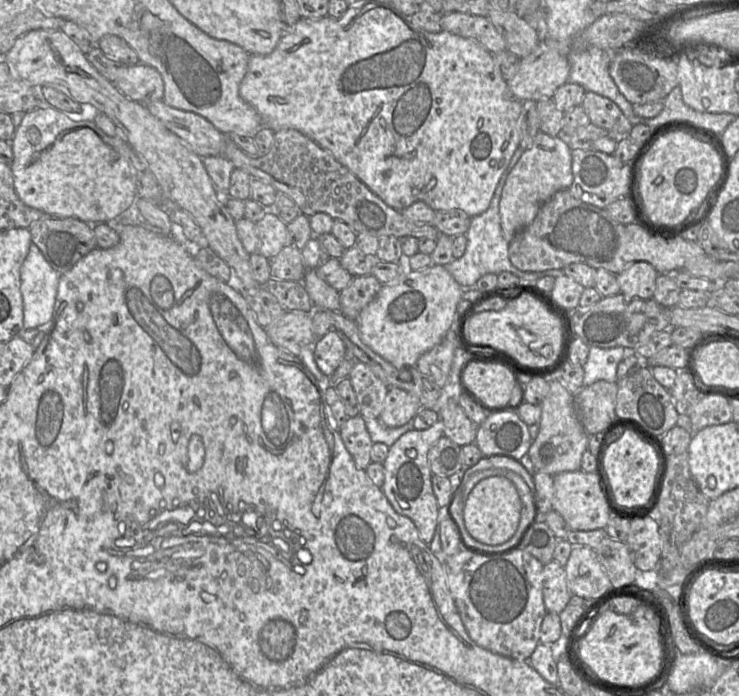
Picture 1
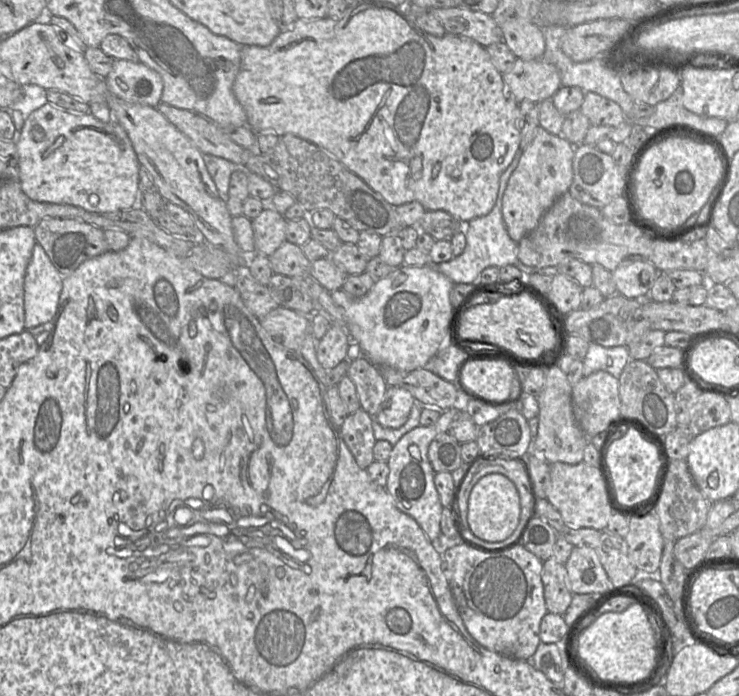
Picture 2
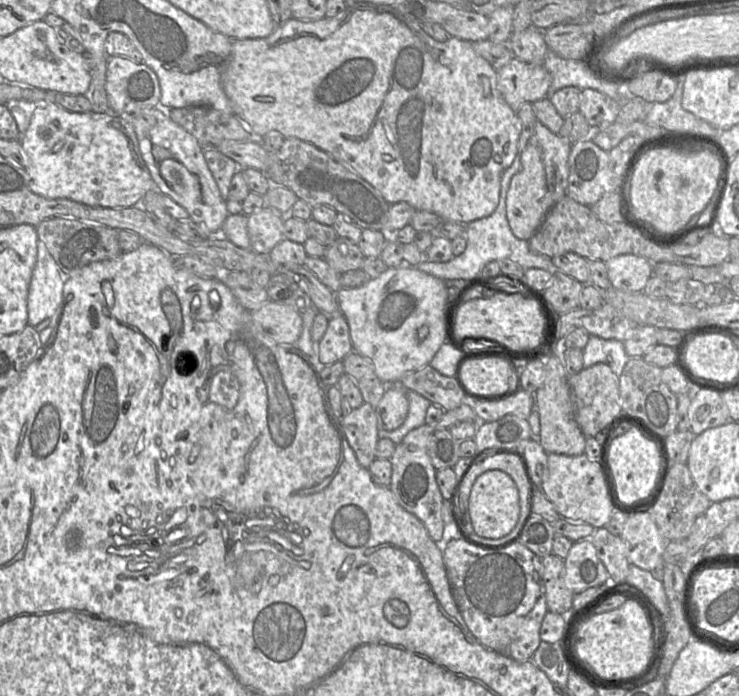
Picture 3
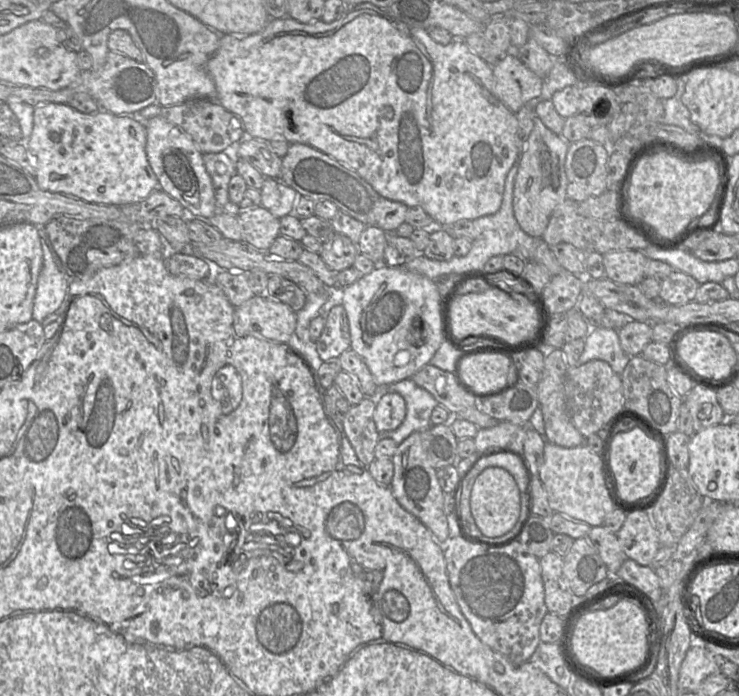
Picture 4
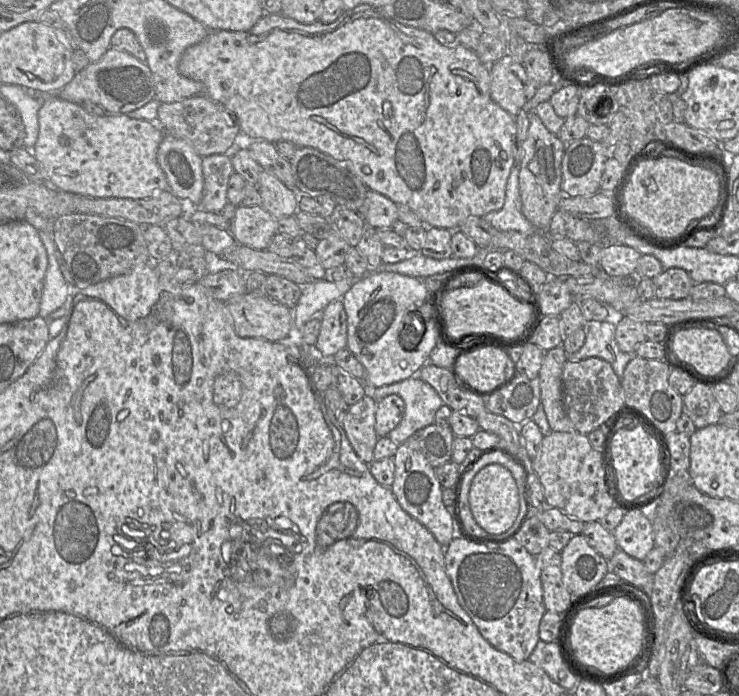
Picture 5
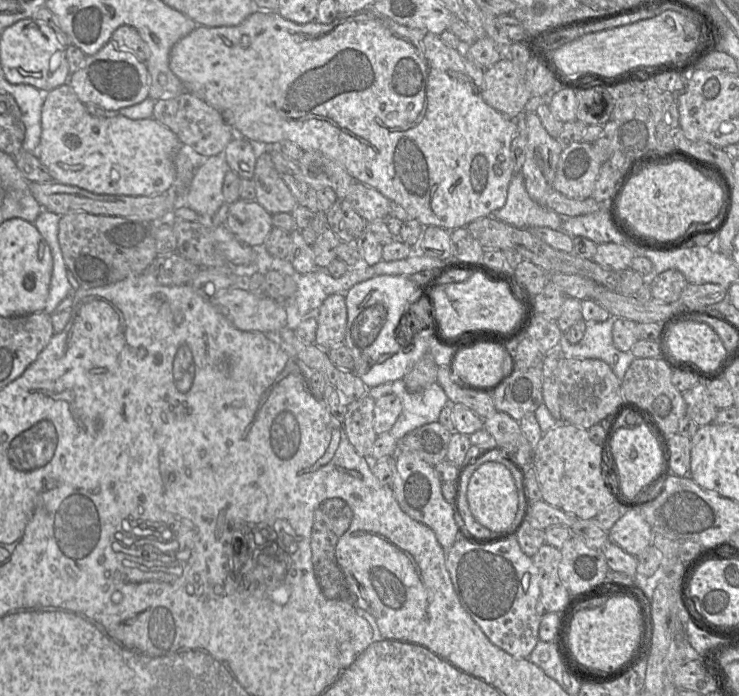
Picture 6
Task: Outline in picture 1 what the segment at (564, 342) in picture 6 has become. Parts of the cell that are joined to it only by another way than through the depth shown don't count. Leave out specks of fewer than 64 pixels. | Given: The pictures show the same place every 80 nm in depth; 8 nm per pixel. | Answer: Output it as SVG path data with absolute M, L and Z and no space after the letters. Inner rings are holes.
M590 347L587 361L583 366L583 386L589 386L599 380L617 382L618 364L628 351L635 351L635 349Z

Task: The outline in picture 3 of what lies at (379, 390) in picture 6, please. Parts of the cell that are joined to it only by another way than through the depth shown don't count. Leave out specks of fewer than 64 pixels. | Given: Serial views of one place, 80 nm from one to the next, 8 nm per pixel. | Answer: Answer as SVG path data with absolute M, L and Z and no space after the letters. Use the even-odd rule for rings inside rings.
M406 390L409 411L404 423L395 430L378 430L379 438L389 438L394 444L399 444L404 436L411 430L425 424L428 407L432 404L428 399L412 390Z

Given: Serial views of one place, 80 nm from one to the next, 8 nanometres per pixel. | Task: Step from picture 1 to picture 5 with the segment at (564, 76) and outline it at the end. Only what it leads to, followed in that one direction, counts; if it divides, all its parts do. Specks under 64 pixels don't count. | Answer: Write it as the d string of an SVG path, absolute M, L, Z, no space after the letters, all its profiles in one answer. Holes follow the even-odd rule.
M506 53L489 68L491 99L510 115L516 116L536 93L537 86L528 78L522 63L510 54Z

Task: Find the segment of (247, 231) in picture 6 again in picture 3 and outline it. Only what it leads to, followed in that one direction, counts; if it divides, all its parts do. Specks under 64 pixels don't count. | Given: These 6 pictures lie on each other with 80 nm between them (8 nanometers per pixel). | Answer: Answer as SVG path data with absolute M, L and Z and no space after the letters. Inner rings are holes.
M269 206L247 216L250 248L259 254L269 254L284 239L284 217Z

